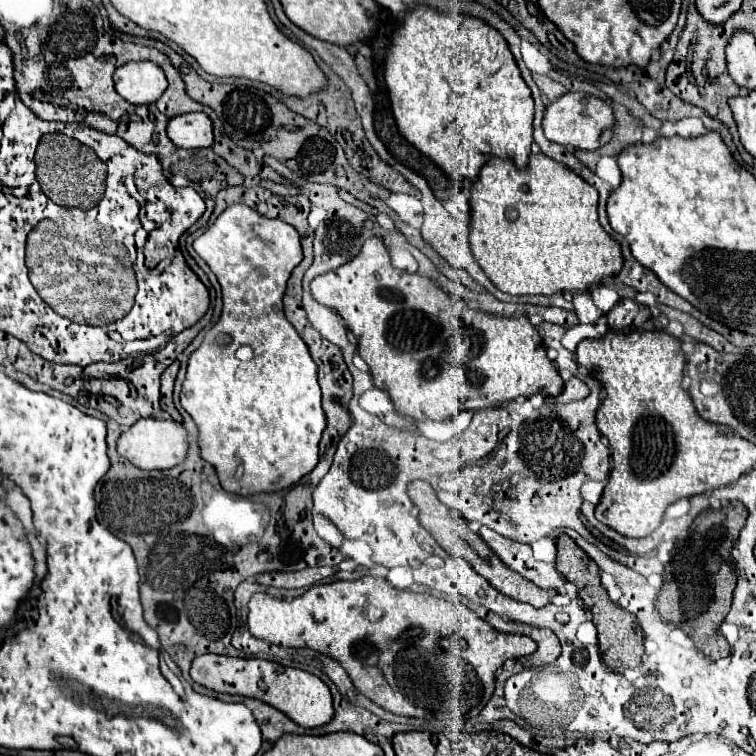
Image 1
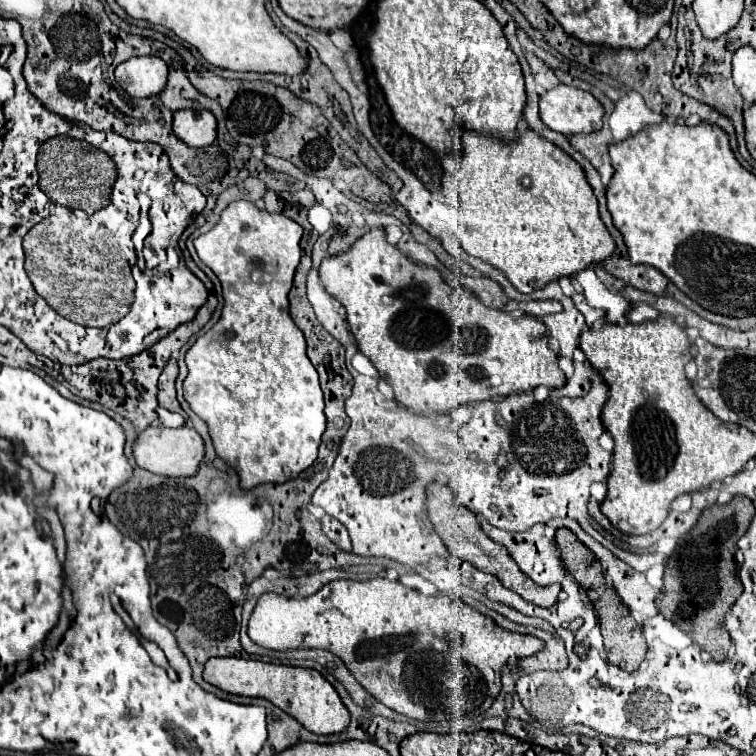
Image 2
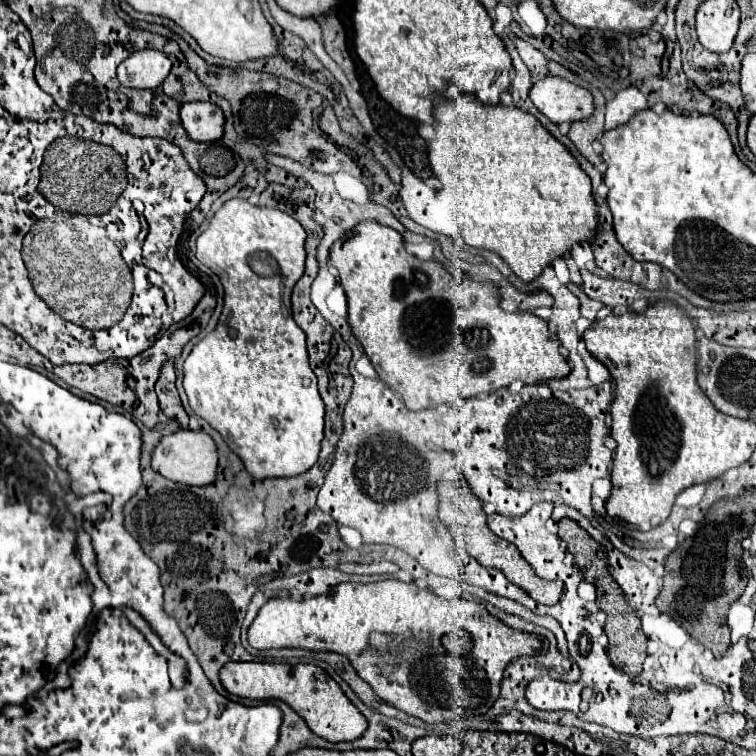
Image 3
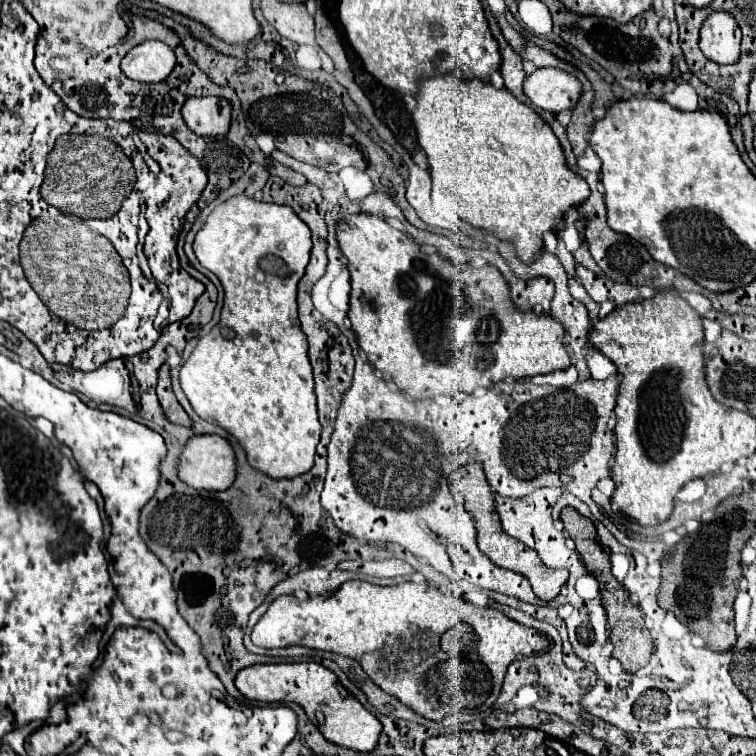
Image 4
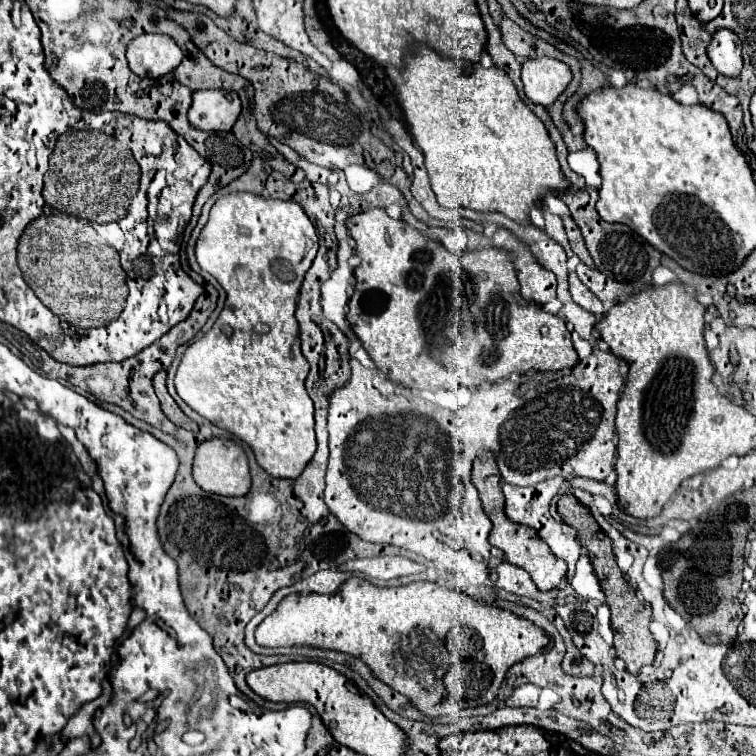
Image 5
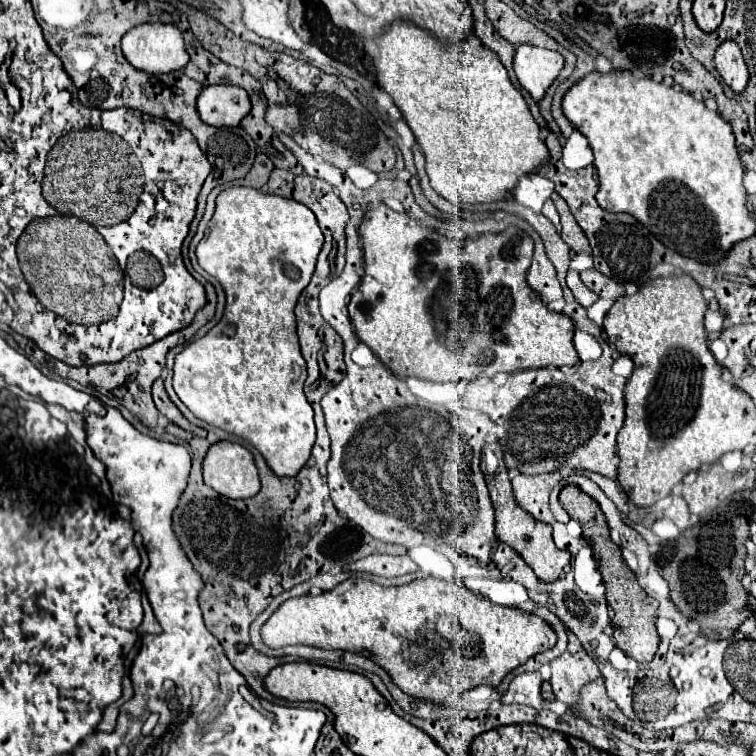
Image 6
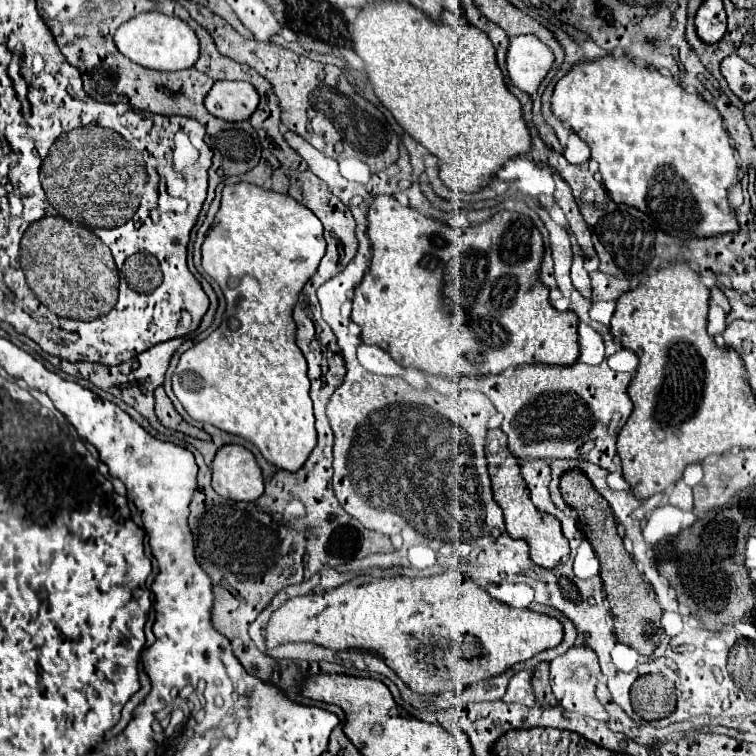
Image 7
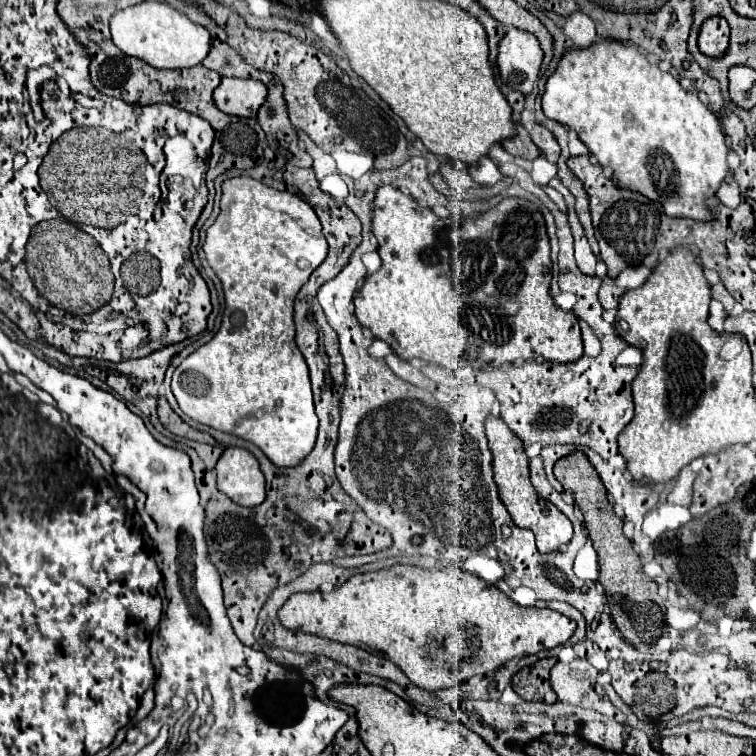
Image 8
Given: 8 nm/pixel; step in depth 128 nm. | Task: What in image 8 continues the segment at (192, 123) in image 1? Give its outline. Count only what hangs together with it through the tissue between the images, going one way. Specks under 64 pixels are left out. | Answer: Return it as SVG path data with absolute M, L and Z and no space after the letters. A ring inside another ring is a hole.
M222 78L222 84L214 90L214 102L222 112L244 118L256 118L266 96L266 84L244 78Z

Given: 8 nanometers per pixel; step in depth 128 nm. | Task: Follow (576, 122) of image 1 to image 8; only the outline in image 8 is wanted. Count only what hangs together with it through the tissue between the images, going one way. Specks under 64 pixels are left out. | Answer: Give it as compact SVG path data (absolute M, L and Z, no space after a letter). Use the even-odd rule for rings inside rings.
M510 28L498 44L496 66L500 80L522 94L530 94L542 64L542 48L530 32Z

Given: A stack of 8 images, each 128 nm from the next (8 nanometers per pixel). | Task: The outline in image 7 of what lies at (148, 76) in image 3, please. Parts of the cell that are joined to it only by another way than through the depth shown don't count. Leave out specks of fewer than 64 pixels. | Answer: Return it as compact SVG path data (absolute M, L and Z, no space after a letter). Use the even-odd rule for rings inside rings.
M142 12L140 16L124 22L116 30L114 42L126 58L152 70L186 70L192 68L200 56L200 44L194 30L184 20L162 12Z

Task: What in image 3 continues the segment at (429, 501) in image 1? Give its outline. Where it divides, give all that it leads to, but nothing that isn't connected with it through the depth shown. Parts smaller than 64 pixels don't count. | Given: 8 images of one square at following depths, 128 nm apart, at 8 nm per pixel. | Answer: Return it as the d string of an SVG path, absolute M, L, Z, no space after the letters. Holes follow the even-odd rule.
M458 474L458 478L454 482L444 482L444 480L438 482L438 494L440 494L440 508L438 508L440 520L444 520L446 524L456 522L456 524L464 526L466 550L470 556L474 556L482 566L504 572L508 580L512 580L516 586L526 590L540 604L556 604L560 600L564 582L562 580L542 580L540 576L536 576L536 572L530 568L530 564L526 564L524 556L516 548L510 548L510 542L494 536L494 532L490 532L490 528L486 524L486 512L482 510L482 502L478 500L478 496L474 496L470 492L462 474Z

